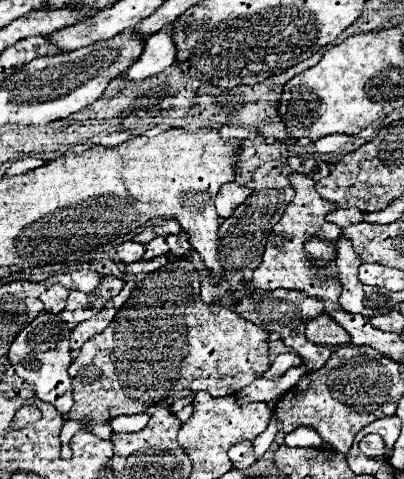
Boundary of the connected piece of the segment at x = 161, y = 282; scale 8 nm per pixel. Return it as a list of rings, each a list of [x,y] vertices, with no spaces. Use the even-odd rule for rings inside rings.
[[[187,260],[171,262],[151,274],[139,274],[129,300],[115,314],[111,324],[93,336],[69,366],[73,384],[73,408],[67,414],[73,422],[109,422],[121,414],[149,412],[153,406],[187,392],[209,392],[211,396],[237,394],[271,366],[267,356],[267,332],[237,316],[221,302],[205,304],[199,296],[199,274]]]

